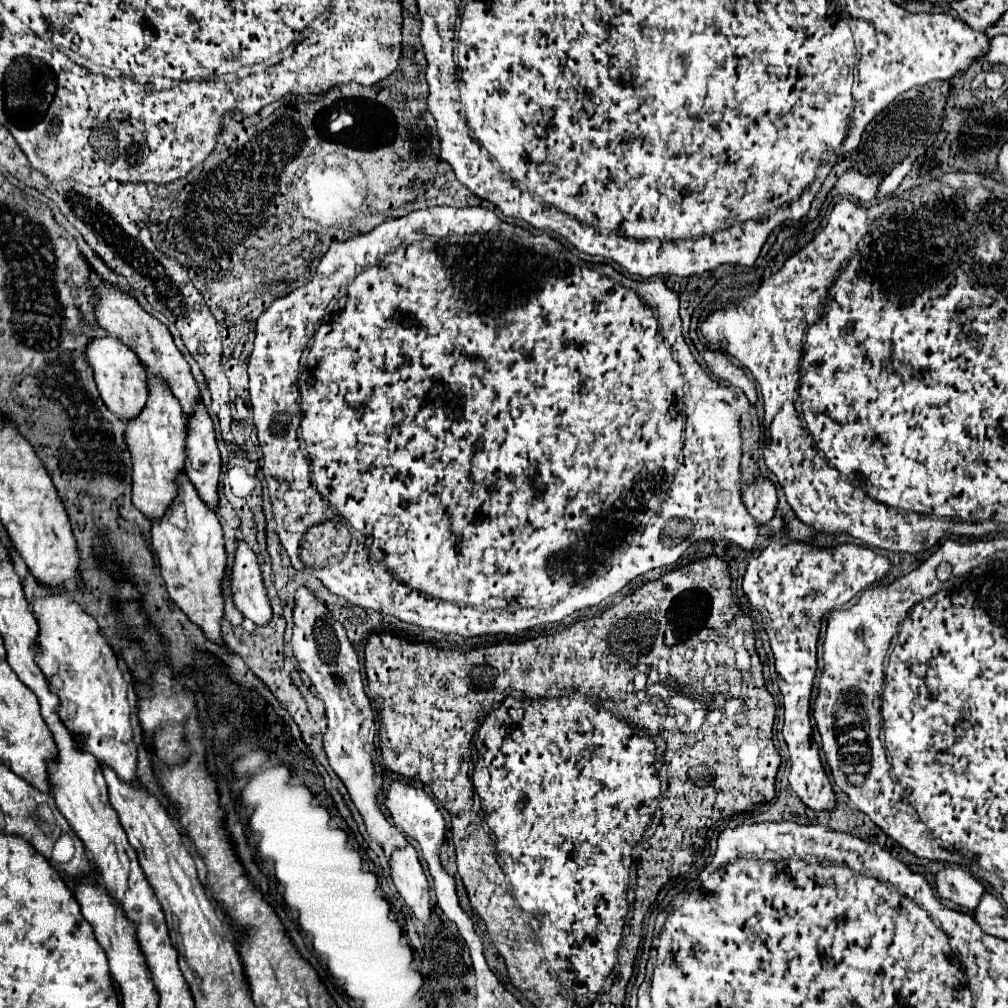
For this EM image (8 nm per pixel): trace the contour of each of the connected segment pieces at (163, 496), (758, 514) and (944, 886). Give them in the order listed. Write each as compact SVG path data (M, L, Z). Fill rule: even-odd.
M156 376L148 378L148 402L146 408L142 408L142 412L138 416L134 416L132 420L126 420L126 444L132 456L132 502L134 506L144 514L144 516L152 516L152 518L160 518L166 508L170 506L170 502L176 498L176 476L178 472L184 468L184 412L180 412L180 404L176 404L176 400L172 400L172 392L168 392L168 388L164 388L164 384L160 384L160 380L156 380Z
M754 476L752 482L748 482L742 492L740 492L744 506L752 514L752 518L760 524L766 524L774 516L776 508L776 486L772 484L770 478L764 476Z
M952 864L944 866L936 874L936 890L942 898L952 900L954 904L960 904L968 910L974 910L980 902L984 886L970 872L962 870L962 866Z

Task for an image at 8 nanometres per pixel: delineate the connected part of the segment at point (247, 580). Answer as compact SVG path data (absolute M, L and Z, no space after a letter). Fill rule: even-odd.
M238 540L236 546L230 590L234 606L254 624L266 624L272 618L272 608L266 590L262 586L256 554L242 540Z

